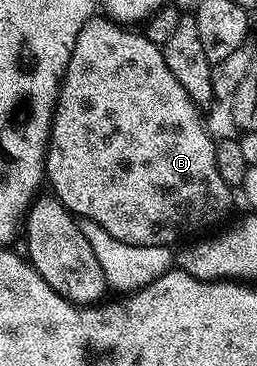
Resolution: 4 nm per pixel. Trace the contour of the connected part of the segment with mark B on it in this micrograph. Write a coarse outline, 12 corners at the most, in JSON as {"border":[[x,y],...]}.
{"border":[[77,33],[45,179],[129,245],[219,223],[200,108],[162,47]]}

